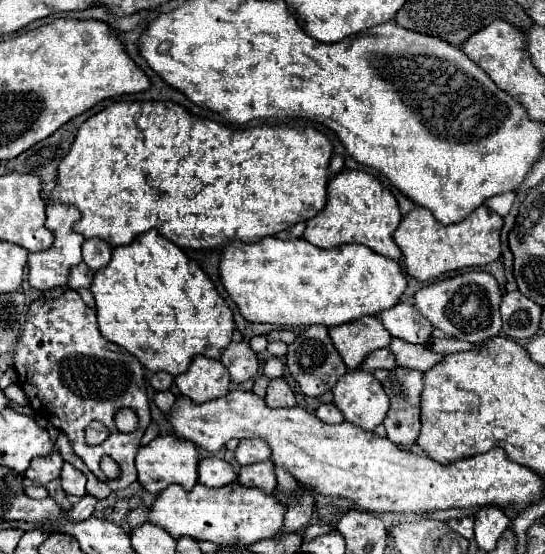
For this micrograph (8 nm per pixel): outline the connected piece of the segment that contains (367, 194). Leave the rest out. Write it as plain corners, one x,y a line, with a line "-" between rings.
343,171
331,177
327,187
327,205
325,209
307,221
305,239
315,247
331,249
343,243
361,243
373,249
379,255
399,261
401,249
393,241
393,233
401,221
399,205
393,193
375,177
363,171

